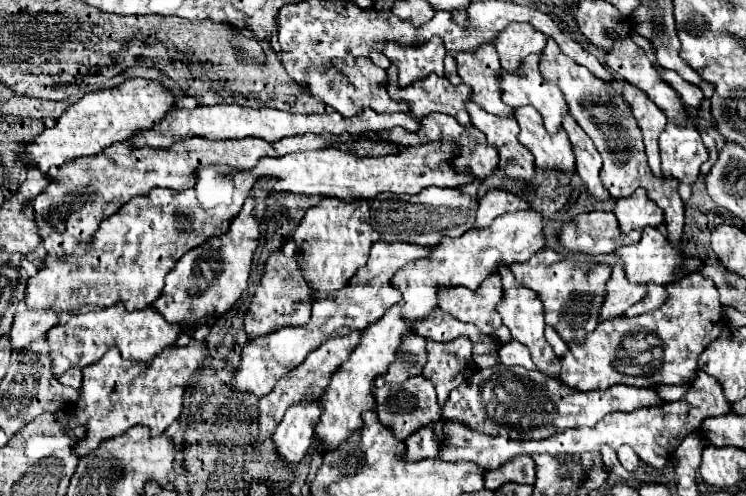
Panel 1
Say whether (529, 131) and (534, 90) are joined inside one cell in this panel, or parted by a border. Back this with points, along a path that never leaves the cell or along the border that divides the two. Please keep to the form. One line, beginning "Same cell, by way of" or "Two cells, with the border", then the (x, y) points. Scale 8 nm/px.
Two cells, with the border (514, 108), (523, 106), (535, 107), (540, 112), (540, 115), (542, 115), (543, 126), (549, 131), (549, 134), (554, 134), (562, 128)

